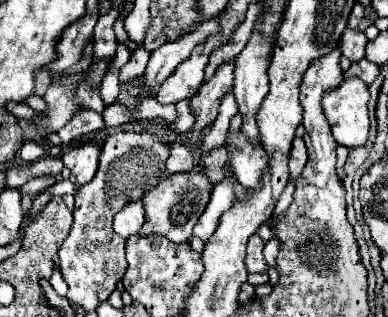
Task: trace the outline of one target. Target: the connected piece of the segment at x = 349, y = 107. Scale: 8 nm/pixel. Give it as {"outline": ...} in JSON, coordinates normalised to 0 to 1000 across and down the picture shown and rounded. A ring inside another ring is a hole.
{"outline":[[[928,246],[887,252],[835,303],[835,360],[876,461],[923,467],[948,442],[948,271]]]}

